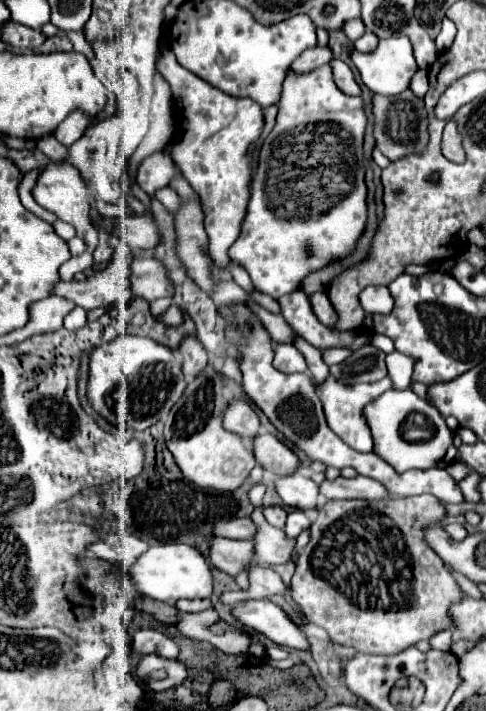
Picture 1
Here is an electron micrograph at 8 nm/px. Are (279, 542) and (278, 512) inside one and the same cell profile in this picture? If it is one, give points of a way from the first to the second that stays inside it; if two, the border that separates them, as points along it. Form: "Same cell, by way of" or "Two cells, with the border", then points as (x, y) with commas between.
Two cells, with the border (262, 508), (264, 518), (266, 518), (266, 520), (272, 526), (284, 529)

